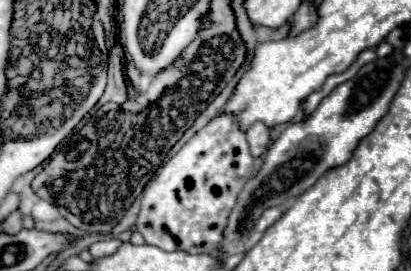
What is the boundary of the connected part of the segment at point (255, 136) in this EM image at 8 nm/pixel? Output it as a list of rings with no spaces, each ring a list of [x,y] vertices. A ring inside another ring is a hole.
[[[256,122],[248,128],[248,144],[252,156],[262,156],[268,150],[270,144],[270,126],[264,126],[264,122]]]

